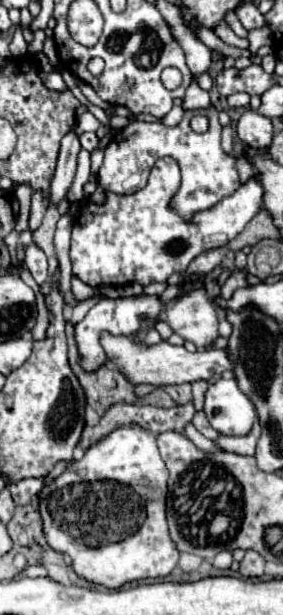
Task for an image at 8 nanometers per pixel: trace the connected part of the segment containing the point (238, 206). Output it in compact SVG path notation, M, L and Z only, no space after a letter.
M162 157L154 165L148 185L134 193L134 195L114 195L106 193L108 199L104 205L94 203L80 203L80 213L72 227L72 245L70 245L70 259L72 259L72 273L78 275L82 281L90 285L126 285L126 283L140 283L142 287L158 281L166 281L172 273L184 273L192 259L198 255L218 249L232 241L262 209L264 209L264 187L260 185L258 177L250 177L234 195L222 199L222 203L214 205L210 211L194 215L192 221L184 221L180 215L168 209L170 197L180 187L180 169L172 157Z

